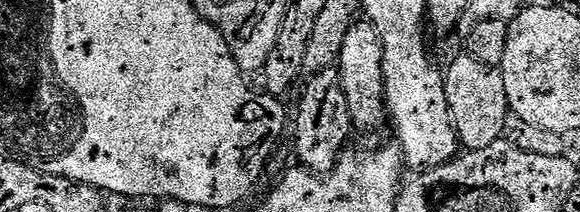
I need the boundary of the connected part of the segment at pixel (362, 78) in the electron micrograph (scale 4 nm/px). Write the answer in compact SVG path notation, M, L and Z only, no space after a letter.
M358 20L347 31L343 39L339 72L341 74L341 89L345 92L349 118L353 120L353 129L377 129L386 124L387 110L385 108L385 80L383 79L383 55L381 37L374 31L368 21Z

